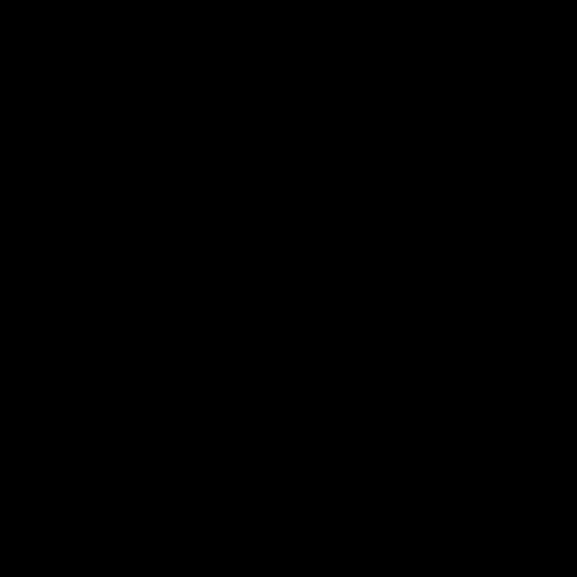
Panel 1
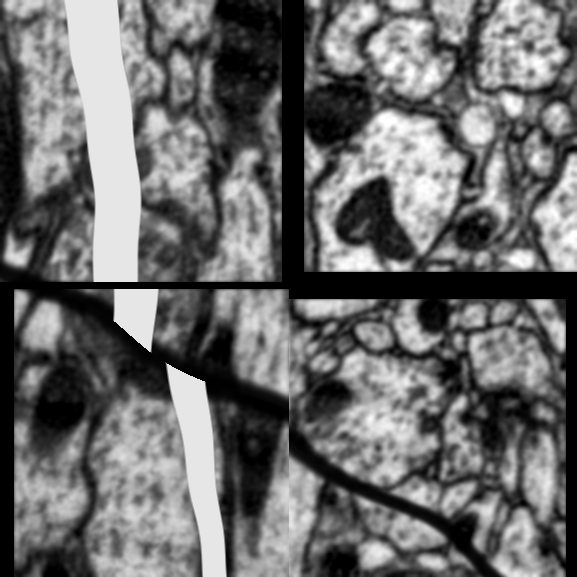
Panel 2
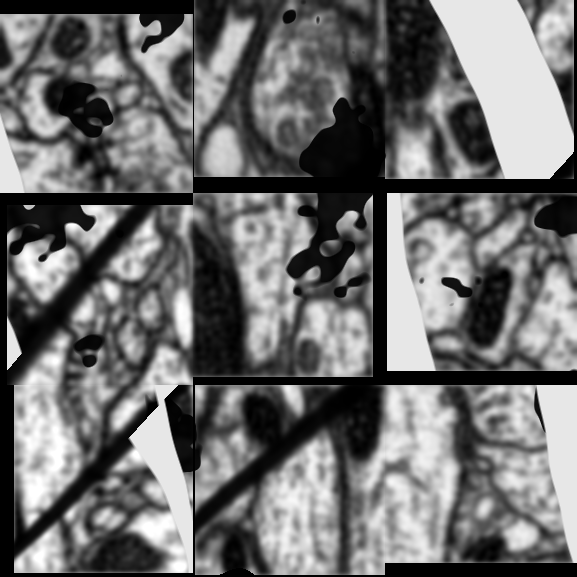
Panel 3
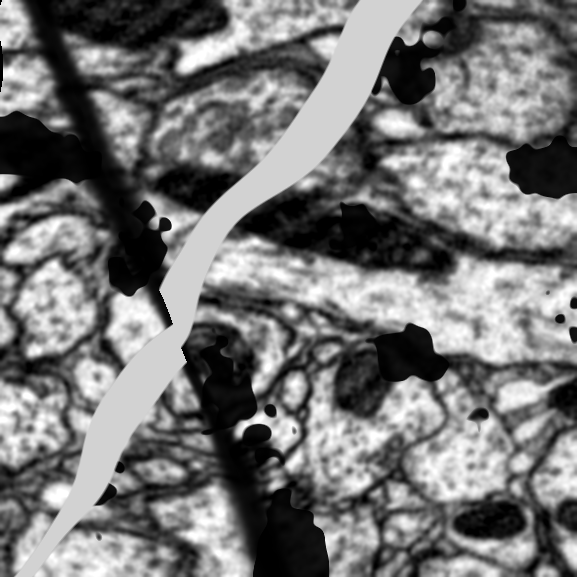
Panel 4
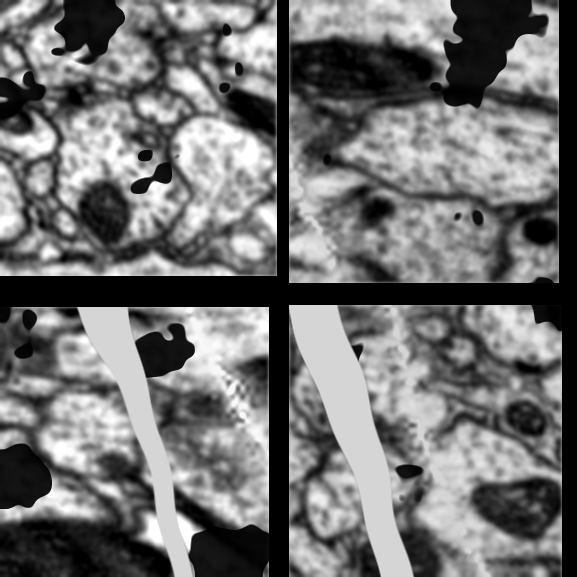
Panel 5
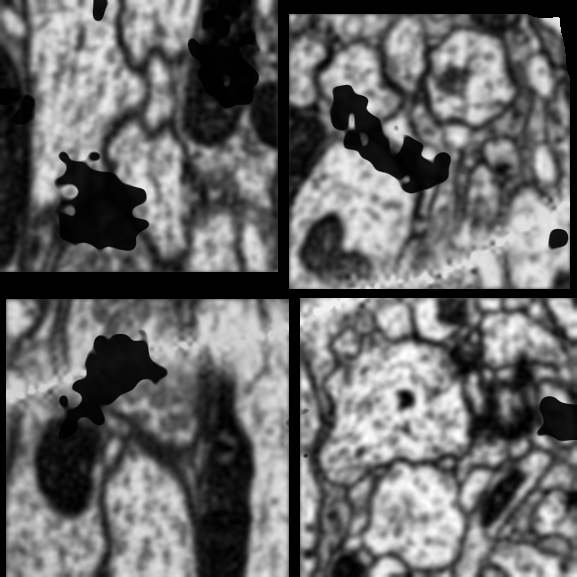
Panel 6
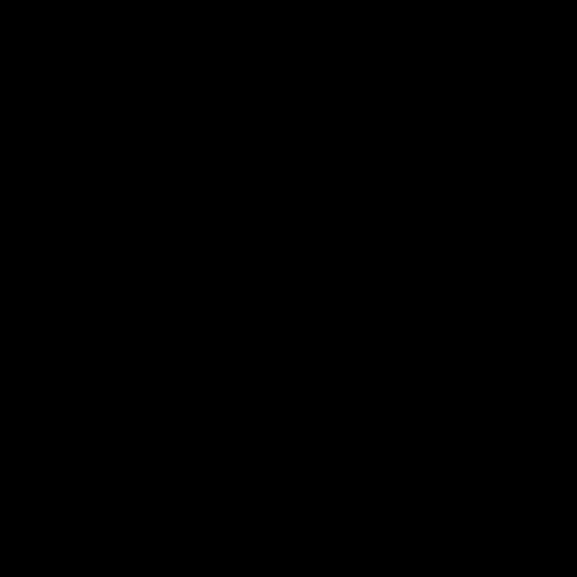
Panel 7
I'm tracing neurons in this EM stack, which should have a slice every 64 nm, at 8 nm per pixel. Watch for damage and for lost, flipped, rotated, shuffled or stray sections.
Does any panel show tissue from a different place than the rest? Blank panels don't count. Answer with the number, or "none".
none

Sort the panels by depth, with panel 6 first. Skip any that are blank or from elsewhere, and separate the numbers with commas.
6, 2, 3, 5, 4

